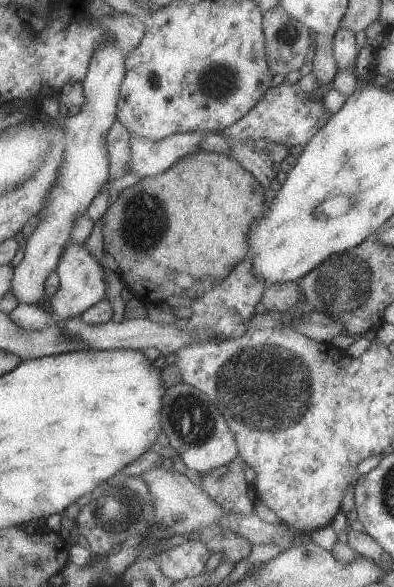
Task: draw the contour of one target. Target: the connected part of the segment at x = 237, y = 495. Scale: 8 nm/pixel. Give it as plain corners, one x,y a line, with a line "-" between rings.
242,456
237,460
227,464
227,466
222,466
213,472
208,472
203,475
205,480
203,480
202,487
211,494
217,501
221,502
225,506
227,512
241,512
241,514
253,514
255,511
256,502
253,502
251,498
251,486
249,480
247,480
247,474
245,474
245,468
250,466
247,460

